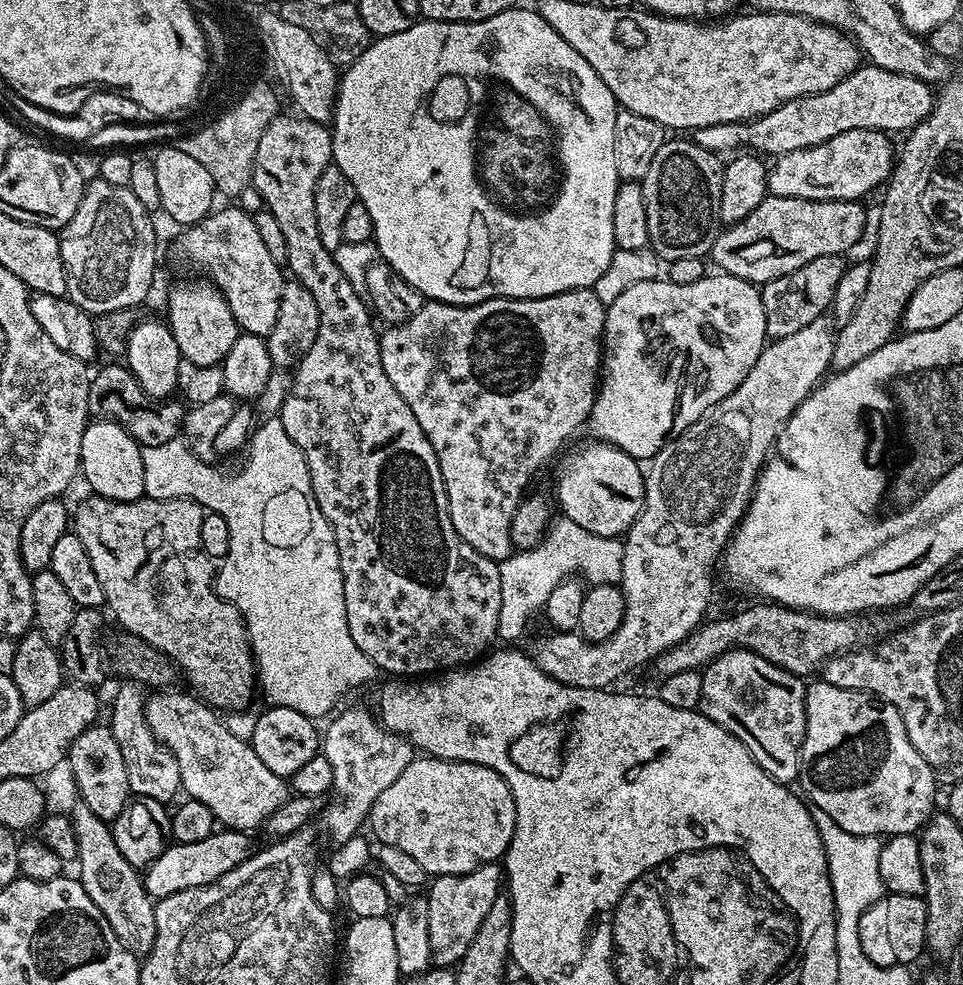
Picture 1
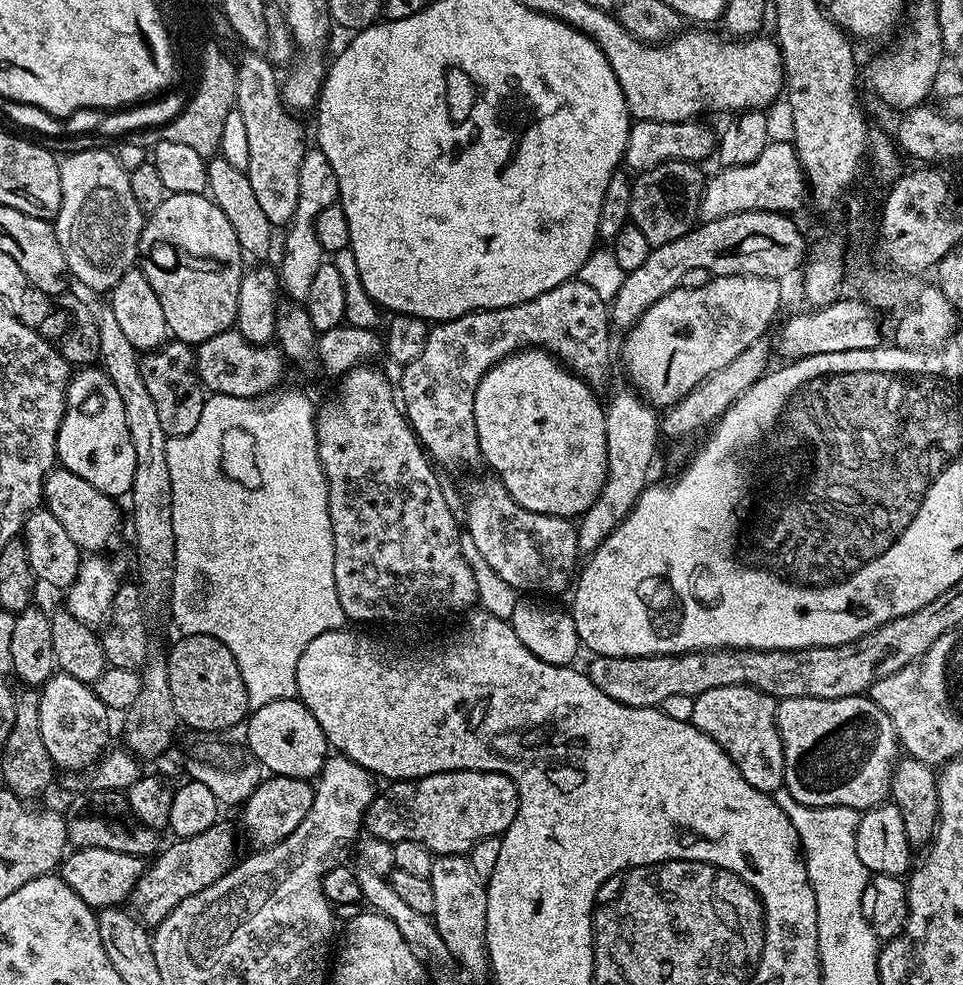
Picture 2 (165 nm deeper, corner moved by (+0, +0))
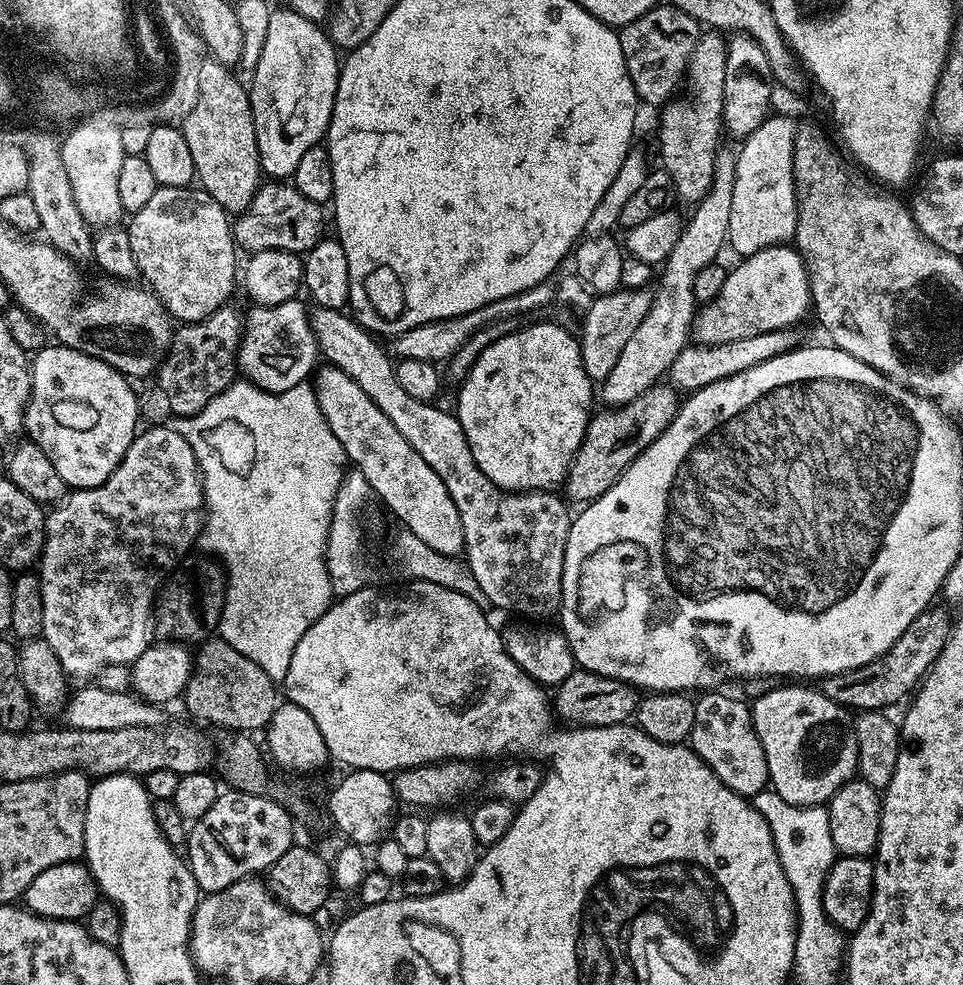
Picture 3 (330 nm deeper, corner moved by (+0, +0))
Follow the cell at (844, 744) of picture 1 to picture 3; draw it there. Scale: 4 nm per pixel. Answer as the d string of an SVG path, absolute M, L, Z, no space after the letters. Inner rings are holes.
M789 684L789 688L773 686L750 704L754 730L766 754L770 788L794 806L824 806L858 772L853 717L849 709L826 698L823 691Z

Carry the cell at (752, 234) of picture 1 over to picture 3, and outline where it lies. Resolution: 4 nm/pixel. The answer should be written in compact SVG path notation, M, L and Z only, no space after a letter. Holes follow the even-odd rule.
M620 288L615 292L597 295L587 305L584 325L578 331L582 366L586 374L594 381L601 382L617 365L626 342L633 337L634 330L641 325L647 311L651 308L653 293L648 288Z

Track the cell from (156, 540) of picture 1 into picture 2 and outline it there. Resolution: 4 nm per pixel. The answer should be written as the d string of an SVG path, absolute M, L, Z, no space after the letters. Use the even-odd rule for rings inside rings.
M57 466L49 472L44 479L43 503L50 514L54 514L63 529L66 530L70 538L77 546L88 554L100 554L112 544L112 539L116 536L116 531L120 528L120 512L116 509L117 501L111 496L102 494L86 478L78 478L70 470L63 466Z

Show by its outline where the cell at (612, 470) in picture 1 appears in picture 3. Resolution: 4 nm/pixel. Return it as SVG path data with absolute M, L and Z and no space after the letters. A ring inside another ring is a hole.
M532 324L529 328L520 328L517 332L501 334L497 340L493 340L488 347L482 350L482 354L474 362L474 366L468 371L462 383L459 385L460 397L456 400L454 415L460 421L462 430L466 434L466 442L470 446L470 454L474 454L474 462L478 462L478 470L490 478L499 488L505 488L507 492L546 492L556 490L564 483L568 471L572 465L572 459L578 454L578 450L584 441L584 435L588 429L588 421L594 415L592 408L592 394L594 398L594 381L586 374L582 366L582 354L580 353L580 341L572 336L560 324Z

